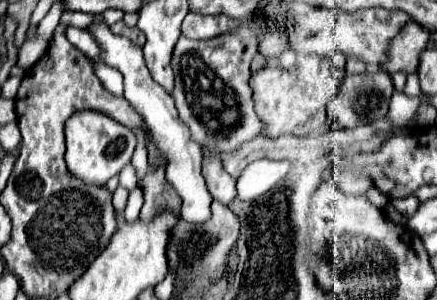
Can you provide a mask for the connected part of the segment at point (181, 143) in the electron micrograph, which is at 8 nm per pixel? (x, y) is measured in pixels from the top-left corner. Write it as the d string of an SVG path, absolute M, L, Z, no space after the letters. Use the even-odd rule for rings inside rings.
M105 22L101 24L91 24L87 28L87 32L95 38L97 46L101 48L101 58L105 64L117 68L123 76L125 76L125 98L135 106L135 110L145 118L149 130L153 130L153 138L157 148L161 150L161 154L165 154L167 158L167 178L173 184L173 188L177 190L177 194L183 200L183 208L181 214L187 222L205 222L211 218L211 194L207 190L207 184L201 176L201 146L197 142L191 140L189 130L185 128L185 124L177 118L177 110L173 106L173 98L163 90L163 86L159 86L157 82L153 82L145 60L143 60L143 50L141 46L137 46L133 40L117 36L109 30L109 26Z

